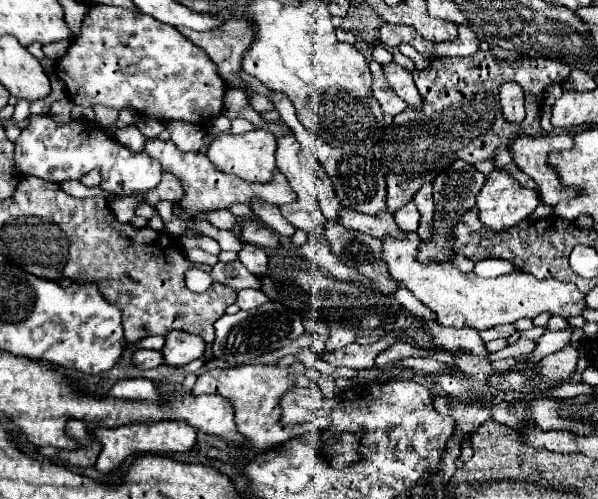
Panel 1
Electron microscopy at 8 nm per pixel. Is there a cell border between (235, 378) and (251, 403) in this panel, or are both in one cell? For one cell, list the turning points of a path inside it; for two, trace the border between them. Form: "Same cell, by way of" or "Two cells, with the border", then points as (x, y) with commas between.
Same cell, by way of (239, 393)

